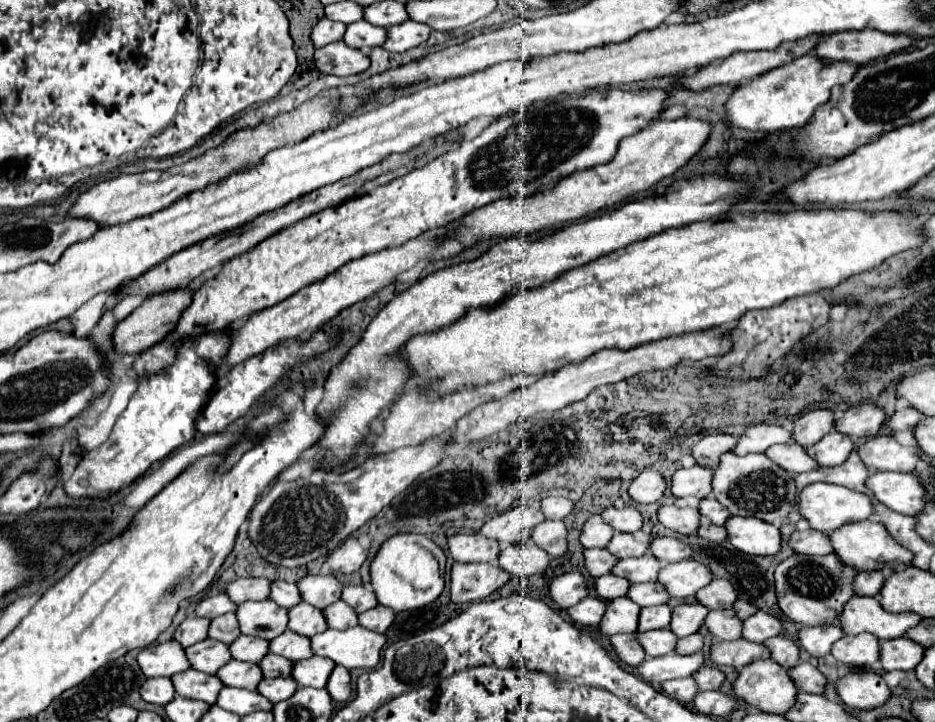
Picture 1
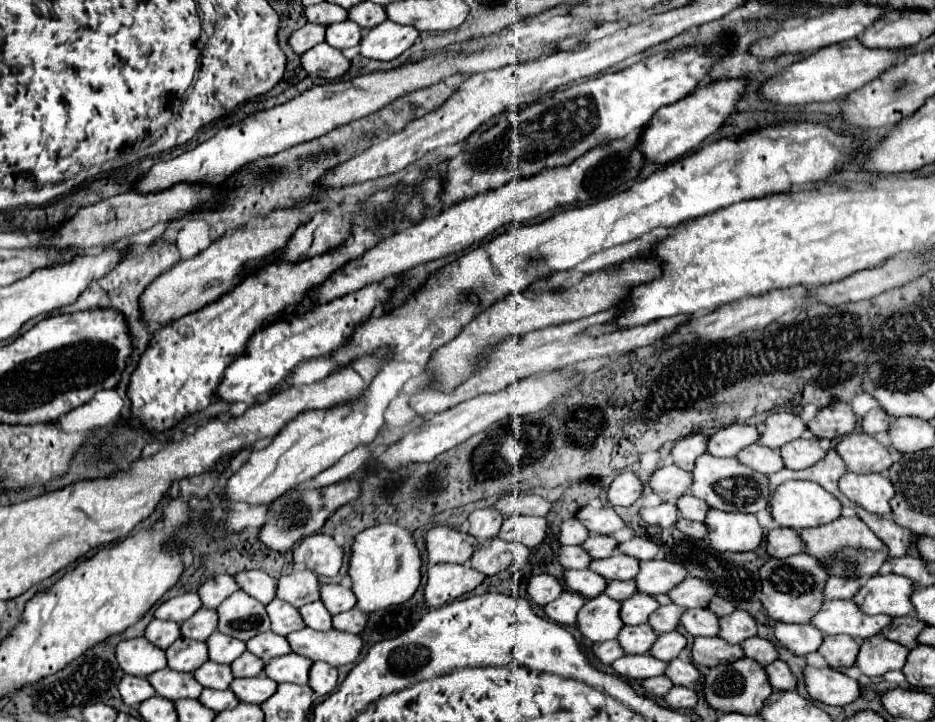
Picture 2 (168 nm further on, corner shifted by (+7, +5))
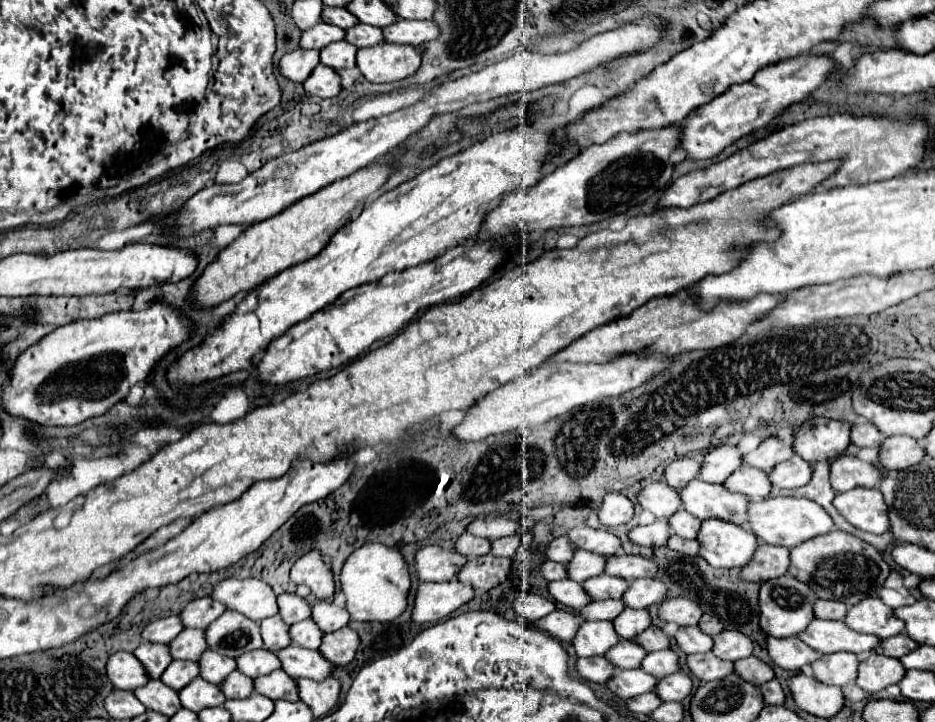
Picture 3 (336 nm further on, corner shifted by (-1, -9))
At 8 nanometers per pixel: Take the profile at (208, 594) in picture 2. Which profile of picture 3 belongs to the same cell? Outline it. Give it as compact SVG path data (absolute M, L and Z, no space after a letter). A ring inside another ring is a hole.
M198 598L188 602L182 612L180 612L180 620L184 628L206 628L210 622L214 622L214 618L218 618L226 608L220 602L214 602L212 598Z

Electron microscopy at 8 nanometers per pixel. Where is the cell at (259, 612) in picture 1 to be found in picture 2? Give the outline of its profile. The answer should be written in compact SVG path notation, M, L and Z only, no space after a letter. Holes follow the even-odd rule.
M234 592L218 608L218 632L234 636L238 640L250 640L270 630L270 618L266 606L248 596L246 592Z

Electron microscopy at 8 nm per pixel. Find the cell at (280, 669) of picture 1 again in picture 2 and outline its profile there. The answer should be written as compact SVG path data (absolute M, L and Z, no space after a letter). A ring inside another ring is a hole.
M244 652L238 660L232 664L232 672L236 678L248 678L248 676L258 676L264 670L264 660L254 656L252 652Z

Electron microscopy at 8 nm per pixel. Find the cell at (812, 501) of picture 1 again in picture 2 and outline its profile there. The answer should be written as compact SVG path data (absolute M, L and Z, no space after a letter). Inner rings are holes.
M790 480L790 482L780 484L772 498L772 518L780 526L788 526L796 530L828 524L840 518L840 514L842 514L842 502L836 496L832 496L830 492L826 492L824 488L820 488L820 484L806 482L806 480Z

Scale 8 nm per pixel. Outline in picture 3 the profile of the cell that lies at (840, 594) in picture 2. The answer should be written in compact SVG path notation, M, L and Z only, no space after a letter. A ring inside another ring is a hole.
M818 600L814 602L814 618L822 620L842 620L846 616L846 606L834 600Z

